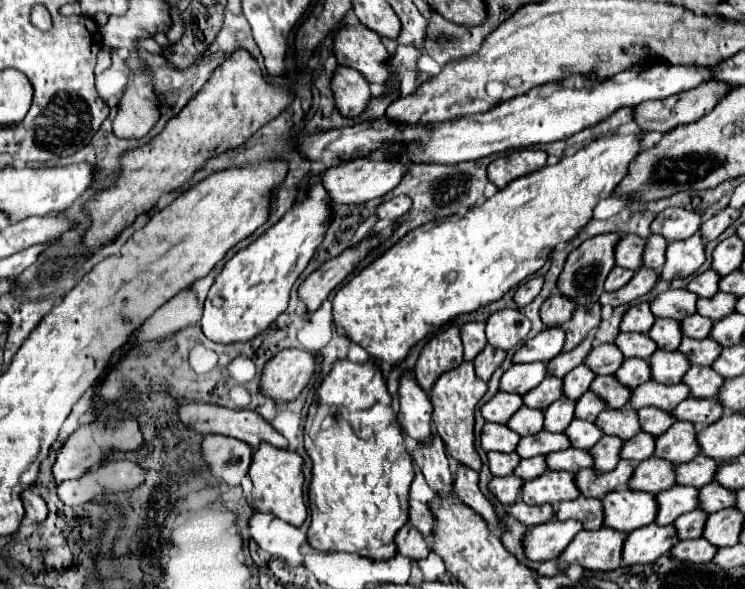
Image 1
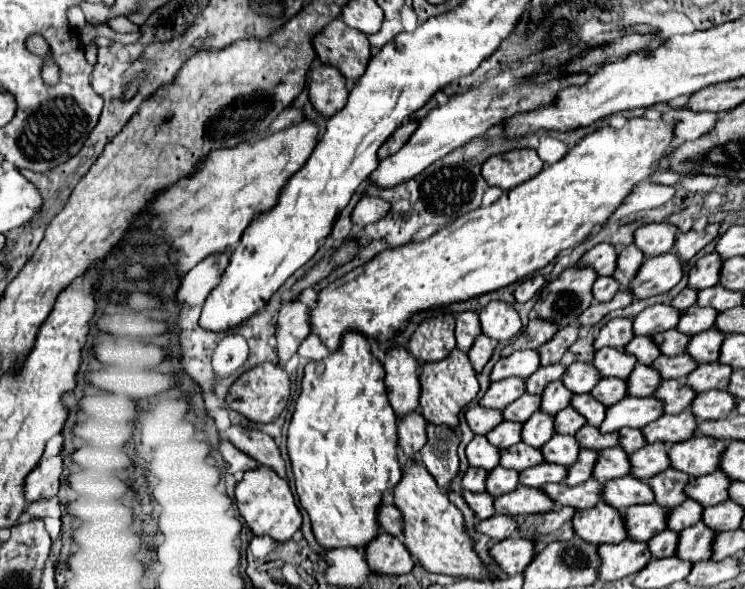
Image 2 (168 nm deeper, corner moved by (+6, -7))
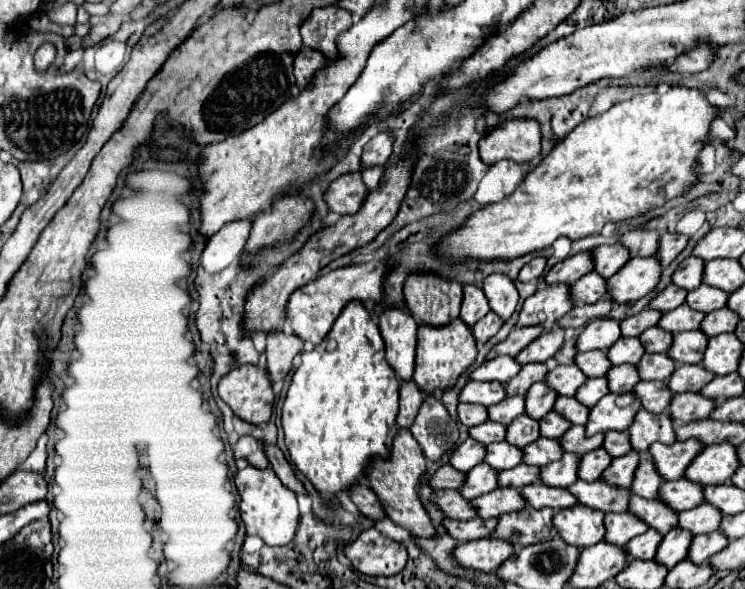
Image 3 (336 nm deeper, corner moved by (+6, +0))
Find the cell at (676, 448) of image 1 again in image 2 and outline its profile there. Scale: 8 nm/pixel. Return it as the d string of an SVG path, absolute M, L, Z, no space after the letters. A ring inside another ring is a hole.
M646 444L636 454L628 456L630 460L630 474L638 480L648 480L656 472L664 472L668 468L668 452L664 444Z

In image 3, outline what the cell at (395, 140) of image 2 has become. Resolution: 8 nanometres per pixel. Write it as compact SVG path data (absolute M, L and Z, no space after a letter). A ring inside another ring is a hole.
M388 129L378 131L376 137L372 137L366 145L364 145L364 153L362 153L362 165L364 167L376 167L376 165L384 165L392 153L392 145L394 145L394 137Z

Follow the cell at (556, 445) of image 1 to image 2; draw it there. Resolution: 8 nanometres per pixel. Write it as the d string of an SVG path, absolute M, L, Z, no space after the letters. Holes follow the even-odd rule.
M522 442L500 450L500 466L502 468L512 468L512 470L522 472L522 470L542 464L542 462L544 462L544 458L540 456L540 450L528 448L528 444L522 444Z

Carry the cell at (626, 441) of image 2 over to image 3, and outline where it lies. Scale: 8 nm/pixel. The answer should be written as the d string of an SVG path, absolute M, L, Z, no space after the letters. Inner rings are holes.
M608 431L602 447L604 447L604 449L608 451L608 455L612 455L612 457L622 457L622 455L626 455L628 451L632 451L630 441L628 441L628 431Z

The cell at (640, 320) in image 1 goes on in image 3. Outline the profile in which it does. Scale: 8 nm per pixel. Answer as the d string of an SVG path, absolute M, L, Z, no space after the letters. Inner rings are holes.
M594 319L586 325L582 335L578 337L578 351L592 351L592 349L610 349L618 339L622 337L620 333L620 323L614 319Z

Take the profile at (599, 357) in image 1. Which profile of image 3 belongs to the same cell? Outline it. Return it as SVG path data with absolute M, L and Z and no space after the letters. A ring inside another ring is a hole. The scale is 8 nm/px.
M558 365L554 367L548 377L546 383L558 391L558 395L574 395L578 391L578 387L586 381L584 373L580 373L580 369L576 369L576 365Z

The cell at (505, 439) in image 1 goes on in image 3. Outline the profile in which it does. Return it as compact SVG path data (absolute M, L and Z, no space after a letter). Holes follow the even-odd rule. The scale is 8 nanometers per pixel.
M470 437L452 453L450 465L460 471L468 471L474 465L484 461L484 453L486 453L486 447L480 445L480 441L472 441L472 437Z

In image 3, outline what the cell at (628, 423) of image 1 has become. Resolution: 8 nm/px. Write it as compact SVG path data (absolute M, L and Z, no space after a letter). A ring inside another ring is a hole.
M572 425L562 437L560 437L560 445L564 447L564 451L572 451L578 455L584 455L588 451L594 451L598 447L602 447L604 443L604 433L598 433L594 437L588 437L584 433L584 425Z

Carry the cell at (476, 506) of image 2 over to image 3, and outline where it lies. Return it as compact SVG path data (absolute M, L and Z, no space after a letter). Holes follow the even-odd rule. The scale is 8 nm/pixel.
M444 489L432 495L434 503L446 513L448 519L472 519L476 517L476 509L466 497L460 497L458 489Z

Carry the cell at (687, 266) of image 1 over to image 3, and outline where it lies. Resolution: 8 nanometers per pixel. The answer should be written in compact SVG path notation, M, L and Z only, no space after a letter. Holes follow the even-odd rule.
M634 257L606 283L614 303L638 301L656 289L662 277L662 265L656 257Z

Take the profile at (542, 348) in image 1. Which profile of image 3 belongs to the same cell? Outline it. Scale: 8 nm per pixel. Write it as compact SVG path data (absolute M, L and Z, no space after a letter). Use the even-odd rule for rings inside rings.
M494 357L486 361L482 367L470 373L472 379L476 381L502 381L508 383L516 373L520 373L522 365L514 357Z

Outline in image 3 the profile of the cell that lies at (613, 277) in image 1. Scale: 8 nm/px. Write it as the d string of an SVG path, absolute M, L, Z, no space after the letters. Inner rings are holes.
M596 271L586 273L580 281L576 281L572 285L572 301L574 303L578 303L578 301L582 301L582 303L596 303L606 293L608 293L606 279L600 277Z

